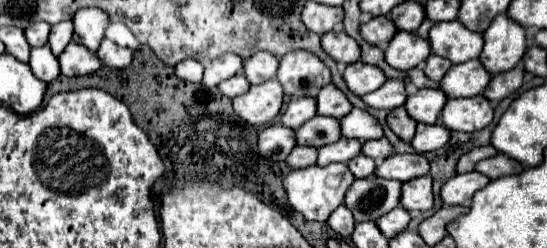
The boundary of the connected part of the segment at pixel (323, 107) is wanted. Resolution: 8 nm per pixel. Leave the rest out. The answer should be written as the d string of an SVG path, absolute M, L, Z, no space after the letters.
M334 84L324 86L320 90L320 94L316 96L316 102L318 102L318 114L320 116L344 118L352 110L352 104L348 102L348 98Z

